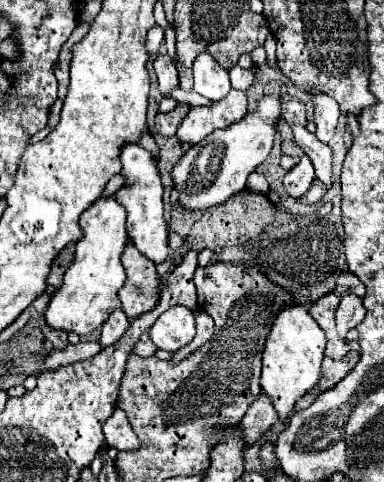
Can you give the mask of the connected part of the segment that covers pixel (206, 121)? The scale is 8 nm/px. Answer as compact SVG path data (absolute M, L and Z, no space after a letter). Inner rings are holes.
M231 89L229 95L211 107L191 107L187 117L177 127L177 137L181 143L197 145L213 129L229 127L247 115L247 93Z

